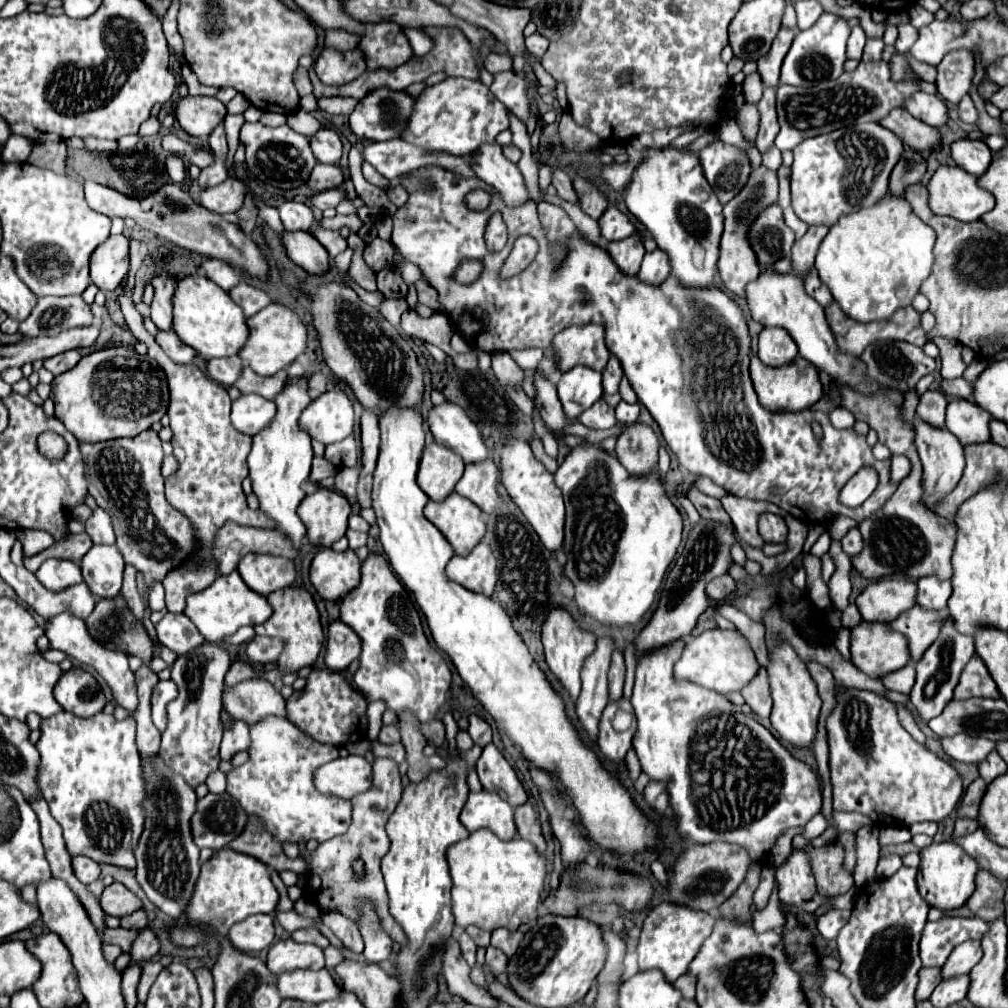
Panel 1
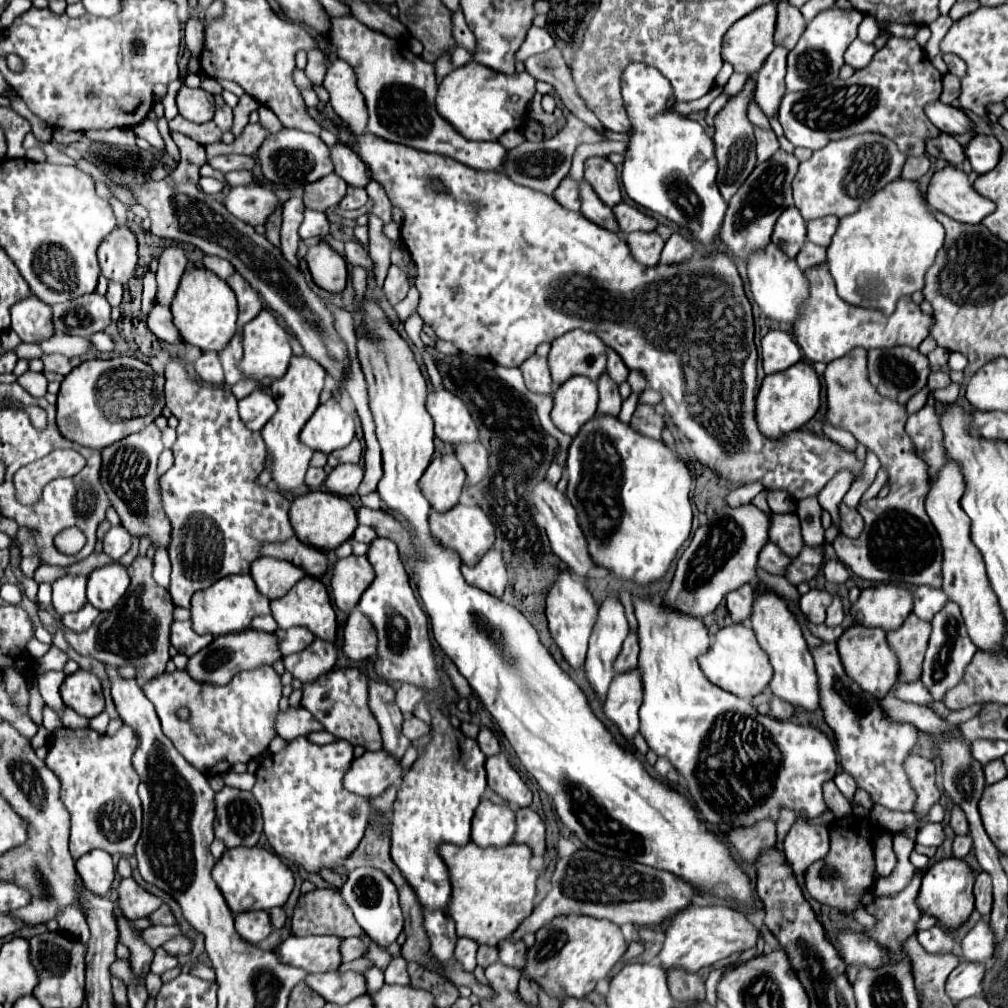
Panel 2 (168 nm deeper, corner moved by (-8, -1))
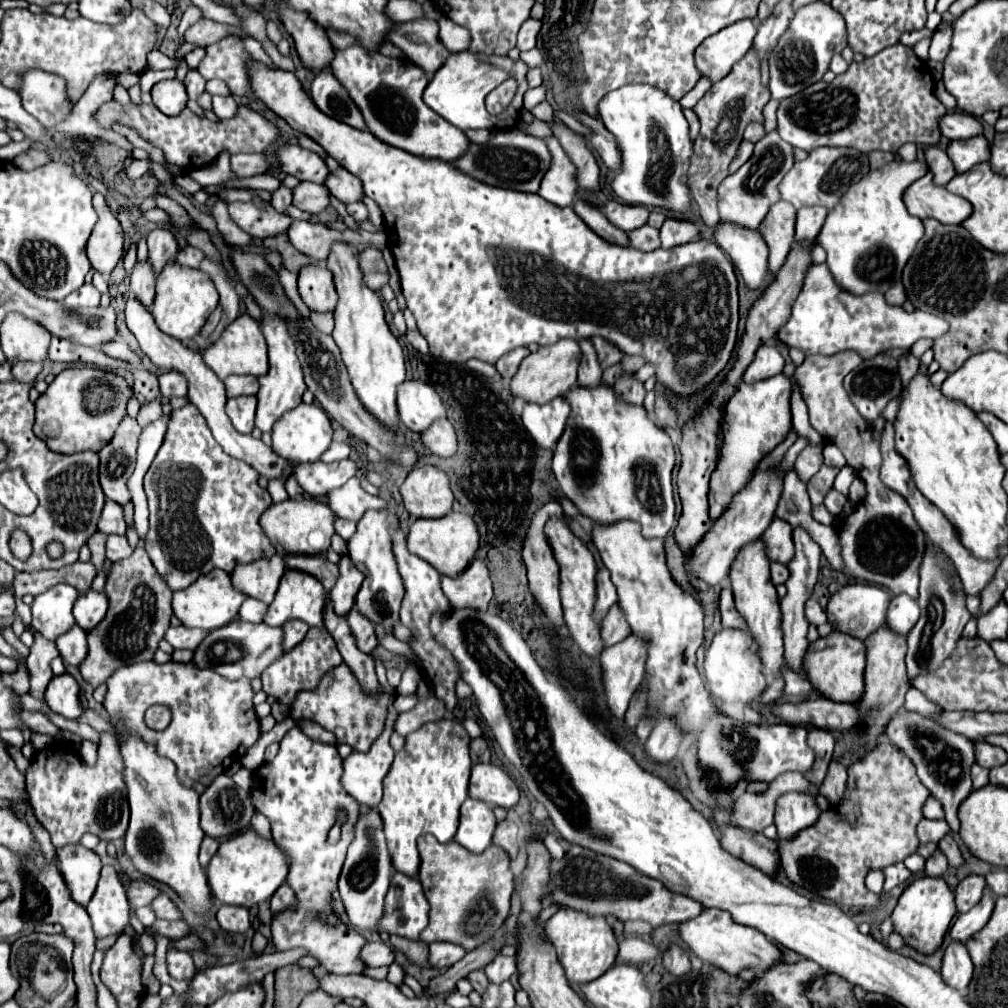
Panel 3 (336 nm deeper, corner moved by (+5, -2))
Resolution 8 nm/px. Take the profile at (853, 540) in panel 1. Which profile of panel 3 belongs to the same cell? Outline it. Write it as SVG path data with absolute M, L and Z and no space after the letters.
M832 489L832 491L826 495L826 499L824 499L826 509L828 509L834 517L838 517L838 515L842 513L844 503L846 503L846 497L844 497L844 495L840 495L836 489Z

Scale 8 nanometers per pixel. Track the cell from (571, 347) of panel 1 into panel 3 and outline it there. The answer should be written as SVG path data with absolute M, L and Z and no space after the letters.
M560 339L558 343L542 345L538 351L530 353L520 363L520 369L514 375L514 379L510 383L510 389L516 397L524 397L530 403L552 401L554 397L560 397L560 395L572 391L572 387L576 387L580 357L582 357L580 345L574 339Z

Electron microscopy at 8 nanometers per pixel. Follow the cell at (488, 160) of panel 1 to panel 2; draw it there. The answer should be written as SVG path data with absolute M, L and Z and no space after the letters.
M353 16L331 20L331 42L337 48L337 56L349 62L357 74L357 86L369 108L367 132L389 142L455 158L475 170L499 172L503 168L507 150L499 142L473 142L461 138L461 134L437 114L437 80L431 62L415 56L403 42L367 28Z

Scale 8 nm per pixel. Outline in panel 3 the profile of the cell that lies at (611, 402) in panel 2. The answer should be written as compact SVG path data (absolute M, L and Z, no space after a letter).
M590 339L580 343L582 347L582 363L578 371L578 385L580 387L598 387L602 381L602 369L596 359L596 351L592 351Z

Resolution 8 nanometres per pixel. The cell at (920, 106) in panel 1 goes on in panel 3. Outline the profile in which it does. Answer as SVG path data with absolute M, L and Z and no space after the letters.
M948 113L940 117L940 133L948 137L950 141L954 139L970 139L982 133L982 125L978 119L966 113Z

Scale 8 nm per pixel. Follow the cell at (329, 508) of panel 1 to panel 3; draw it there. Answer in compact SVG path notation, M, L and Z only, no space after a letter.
M286 499L282 503L274 503L268 511L260 517L264 531L272 539L272 545L278 553L292 553L292 555L320 555L330 549L330 539L336 533L334 529L336 515L328 507L328 503L318 499Z

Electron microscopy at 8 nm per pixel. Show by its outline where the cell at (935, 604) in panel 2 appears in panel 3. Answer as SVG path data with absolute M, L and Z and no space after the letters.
M906 593L892 597L892 607L888 609L888 625L894 631L908 635L908 631L916 625L918 617L920 617L920 607L916 599L912 599Z

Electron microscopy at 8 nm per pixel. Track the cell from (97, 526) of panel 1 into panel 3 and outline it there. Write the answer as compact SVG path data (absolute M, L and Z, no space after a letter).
M108 535L108 541L106 541L106 559L108 561L120 561L120 559L126 559L128 555L132 555L132 549L126 541L124 535Z

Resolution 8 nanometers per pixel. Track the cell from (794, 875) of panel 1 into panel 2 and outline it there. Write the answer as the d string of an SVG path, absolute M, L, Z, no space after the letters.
M799 814L791 830L787 832L783 846L783 852L787 856L787 862L793 866L795 876L803 880L809 864L829 852L829 828L811 824L805 814Z

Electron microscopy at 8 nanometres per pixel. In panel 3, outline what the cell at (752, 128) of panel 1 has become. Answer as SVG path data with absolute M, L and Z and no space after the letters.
M742 141L740 149L738 149L738 155L736 155L736 159L732 161L730 173L734 173L738 167L742 167L742 165L752 157L752 151L754 151L754 143L752 143L752 141Z

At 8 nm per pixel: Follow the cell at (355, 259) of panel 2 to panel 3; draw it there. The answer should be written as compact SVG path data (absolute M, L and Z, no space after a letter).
M364 249L358 253L358 265L364 275L364 283L372 291L380 291L384 283L388 283L388 267L382 257L382 251L378 249Z

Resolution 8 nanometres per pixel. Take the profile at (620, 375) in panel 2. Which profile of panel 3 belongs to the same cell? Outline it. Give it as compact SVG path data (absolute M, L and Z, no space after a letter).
M592 339L592 345L598 353L598 361L600 361L602 369L616 365L624 357L624 355L620 355L620 351L616 351L616 347L612 347L610 343L604 343L604 339Z

